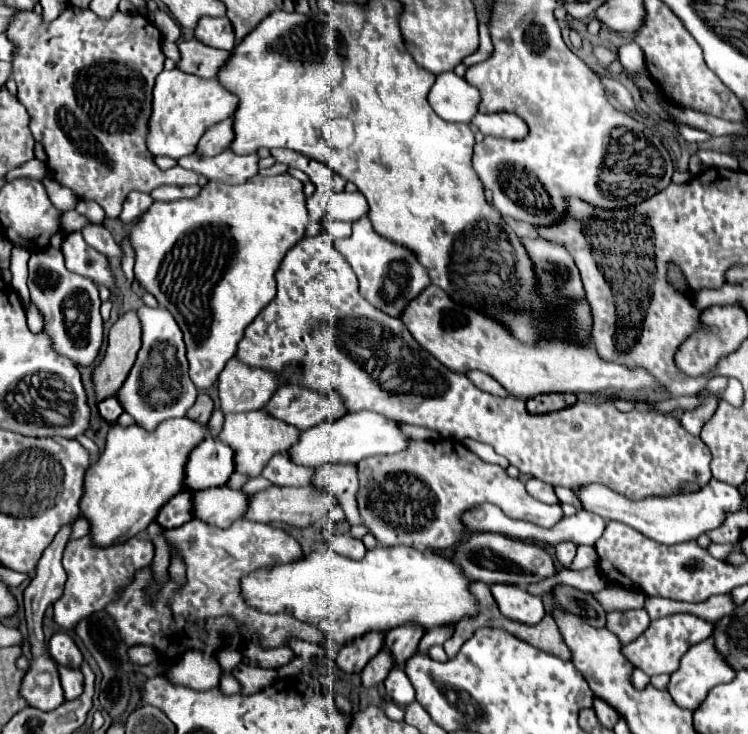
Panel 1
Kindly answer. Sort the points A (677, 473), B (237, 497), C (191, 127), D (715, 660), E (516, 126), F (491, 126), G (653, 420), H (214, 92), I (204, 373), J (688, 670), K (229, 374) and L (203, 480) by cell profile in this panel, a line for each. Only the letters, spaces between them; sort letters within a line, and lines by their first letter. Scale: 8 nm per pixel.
A G
B
C H
D J
E F
I
K
L

